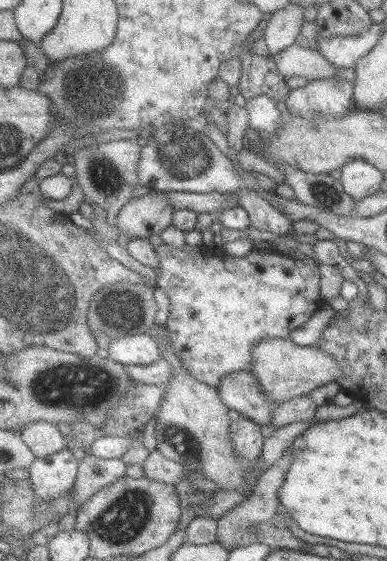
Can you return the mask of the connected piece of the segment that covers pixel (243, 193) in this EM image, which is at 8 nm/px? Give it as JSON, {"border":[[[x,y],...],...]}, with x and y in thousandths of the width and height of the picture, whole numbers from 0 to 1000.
{"border":[[[628,333],[615,348],[623,351],[623,367],[641,374],[651,405],[713,415],[721,424],[752,415],[760,396],[693,362],[693,357],[672,351],[659,337]]]}

